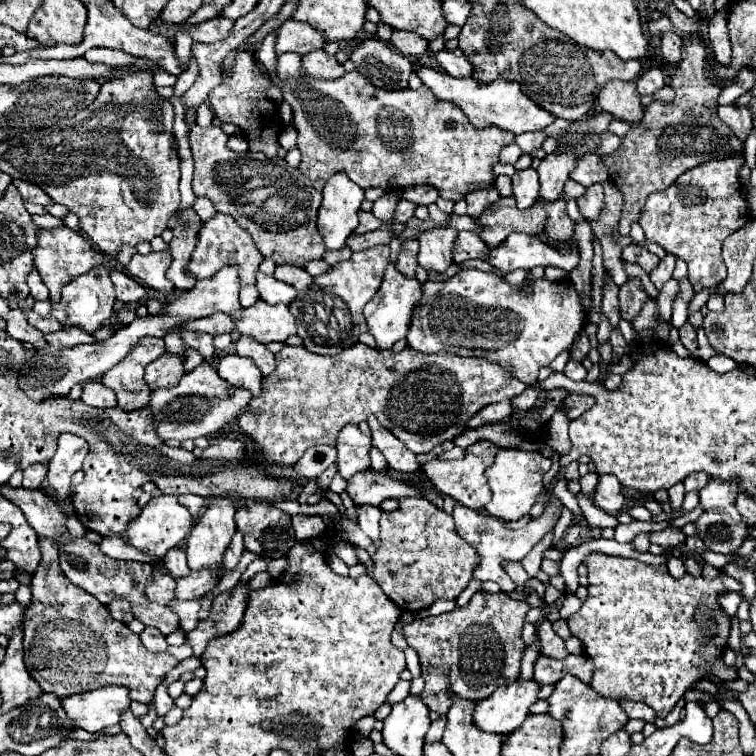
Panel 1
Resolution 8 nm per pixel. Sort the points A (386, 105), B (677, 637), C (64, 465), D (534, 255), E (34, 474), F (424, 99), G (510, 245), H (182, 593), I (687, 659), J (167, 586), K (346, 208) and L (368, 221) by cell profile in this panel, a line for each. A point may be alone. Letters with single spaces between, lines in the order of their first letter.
A F
B I
C
D G
E
H
J
K
L

